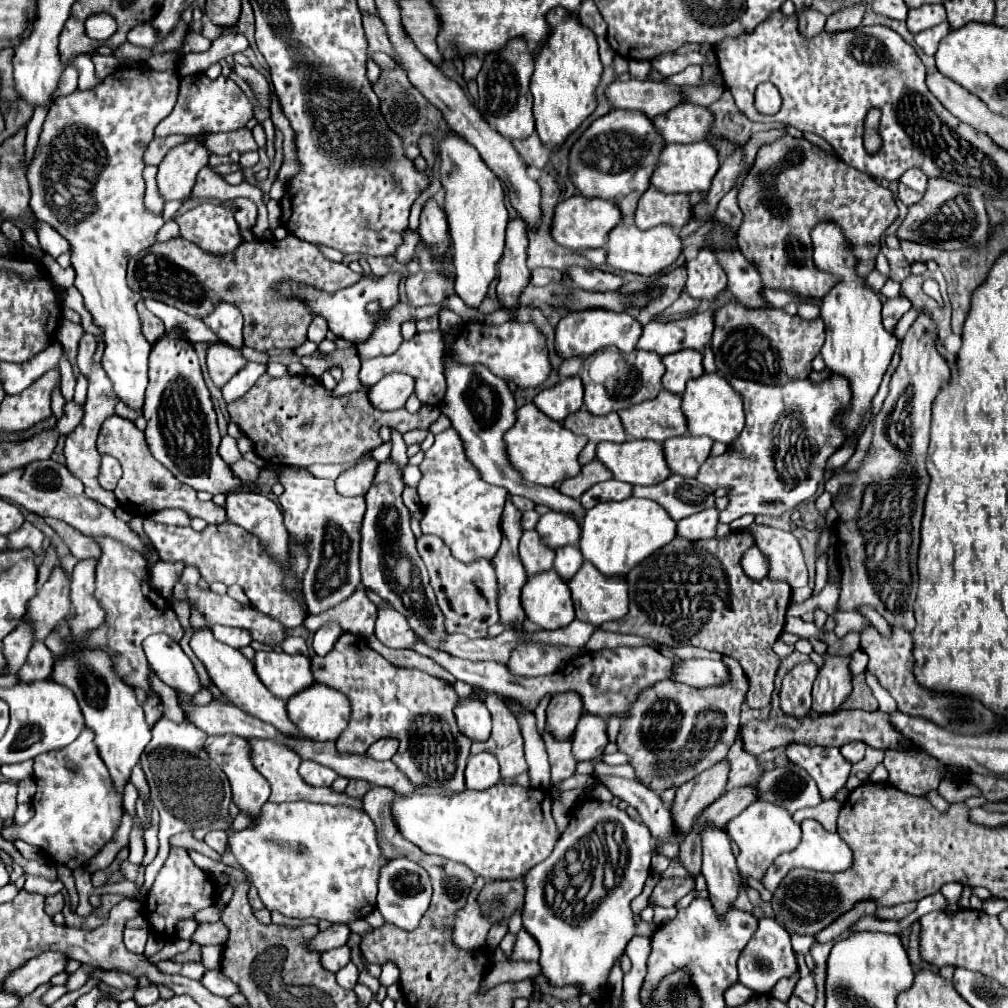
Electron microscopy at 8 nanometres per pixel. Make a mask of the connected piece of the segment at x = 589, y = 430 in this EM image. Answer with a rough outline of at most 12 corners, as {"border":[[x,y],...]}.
{"border":[[579,410],[563,420],[573,434],[589,438],[581,466],[595,458],[595,446],[627,440],[615,412],[591,416]]}

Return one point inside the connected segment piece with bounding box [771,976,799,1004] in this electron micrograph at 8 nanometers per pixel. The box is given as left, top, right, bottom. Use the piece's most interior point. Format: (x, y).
(782, 991)

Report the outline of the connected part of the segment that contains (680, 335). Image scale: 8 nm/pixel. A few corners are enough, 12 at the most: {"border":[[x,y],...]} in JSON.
{"border":[[718,296],[705,312],[675,322],[651,320],[637,348],[659,356],[703,352],[713,334]]}

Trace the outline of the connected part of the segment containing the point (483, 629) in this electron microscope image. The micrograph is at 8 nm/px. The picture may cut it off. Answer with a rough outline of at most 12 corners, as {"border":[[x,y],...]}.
{"border":[[439,536],[417,550],[447,632],[487,636],[499,620],[491,562],[455,560]]}

